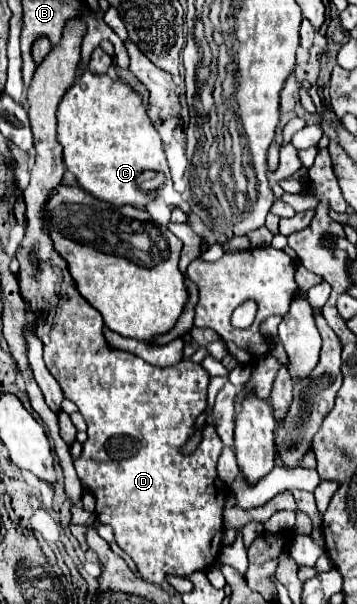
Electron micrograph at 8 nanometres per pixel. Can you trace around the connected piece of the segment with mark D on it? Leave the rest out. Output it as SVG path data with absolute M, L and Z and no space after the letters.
M69 21L63 31L63 39L37 67L35 77L29 85L27 105L29 121L35 139L35 165L31 169L31 181L23 189L23 201L27 205L27 229L19 245L17 259L21 263L19 287L21 295L27 301L31 311L45 309L47 321L35 323L39 339L43 341L43 359L49 373L59 381L67 399L71 399L87 423L89 439L83 445L79 459L75 459L75 469L81 479L81 485L95 497L95 513L99 523L107 523L115 531L117 545L135 561L137 571L149 583L161 585L169 575L189 575L193 571L209 569L221 551L223 537L223 503L229 493L229 487L217 479L217 459L221 455L223 443L211 425L203 429L203 441L191 455L181 455L179 447L193 433L195 419L207 407L207 383L209 373L191 361L179 361L173 367L155 367L141 357L109 349L103 339L103 319L97 309L93 309L75 289L71 275L67 273L67 263L53 251L51 239L43 233L39 225L41 205L55 191L55 185L61 183L65 173L61 145L55 137L57 127L57 105L67 93L67 87L73 85L77 77L79 49L83 39L83 23Z

